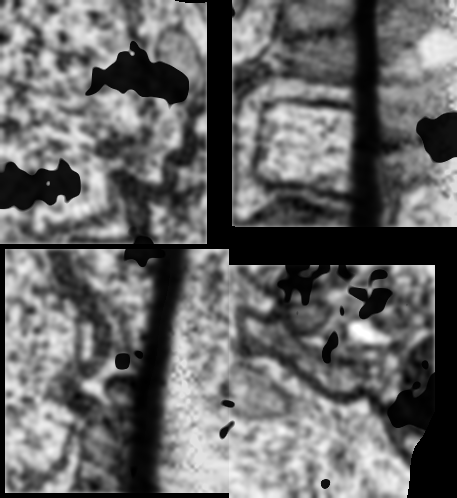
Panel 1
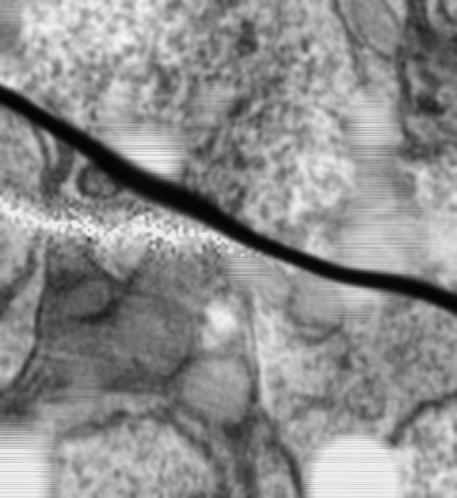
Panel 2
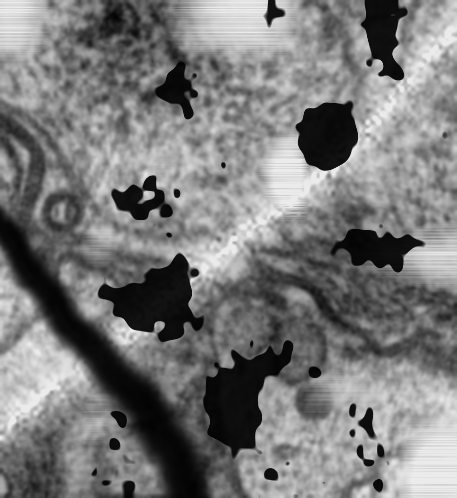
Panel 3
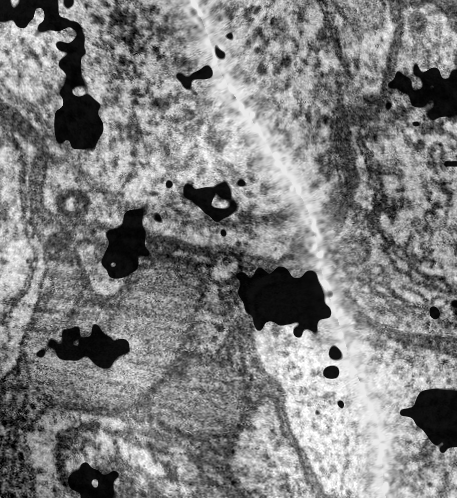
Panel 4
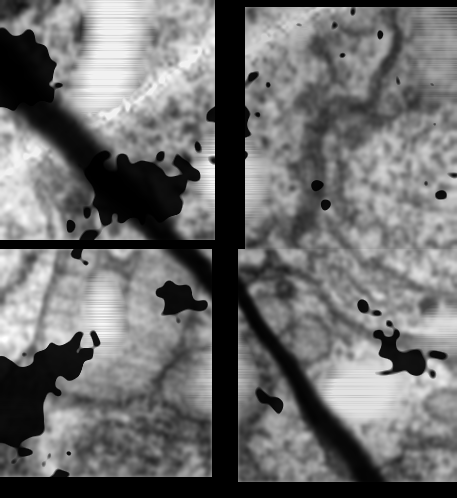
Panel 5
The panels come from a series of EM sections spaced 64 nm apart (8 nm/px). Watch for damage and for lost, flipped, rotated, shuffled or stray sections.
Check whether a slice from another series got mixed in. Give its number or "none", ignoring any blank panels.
none

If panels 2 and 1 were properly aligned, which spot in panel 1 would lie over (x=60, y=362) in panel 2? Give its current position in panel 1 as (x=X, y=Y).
(x=289, y=61)

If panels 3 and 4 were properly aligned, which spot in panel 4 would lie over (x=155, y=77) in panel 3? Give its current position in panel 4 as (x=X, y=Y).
(x=164, y=86)

